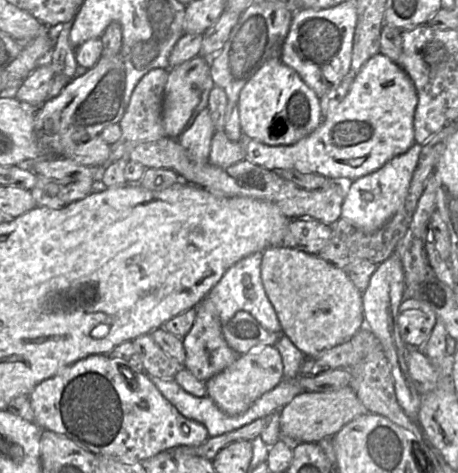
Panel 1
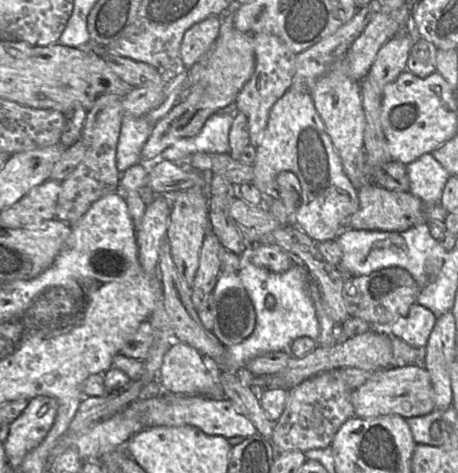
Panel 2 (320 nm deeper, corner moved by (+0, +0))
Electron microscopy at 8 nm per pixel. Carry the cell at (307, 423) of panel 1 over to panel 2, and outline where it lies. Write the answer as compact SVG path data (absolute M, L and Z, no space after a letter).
M421 364L376 371L363 385L351 393L354 417L374 418L399 415L405 420L425 416L435 410L434 393L429 373Z

